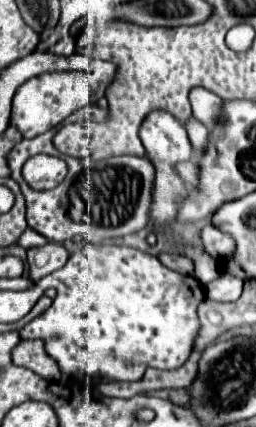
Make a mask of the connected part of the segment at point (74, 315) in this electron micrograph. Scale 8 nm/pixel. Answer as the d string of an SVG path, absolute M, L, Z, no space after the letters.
M85 244L71 254L63 268L41 278L37 284L53 286L57 296L47 312L19 330L19 336L21 340L45 340L45 352L61 366L65 376L87 374L109 382L135 382L143 378L149 364L157 370L177 370L191 356L201 328L197 306L205 300L205 288L197 278L169 270L147 252L129 246Z

